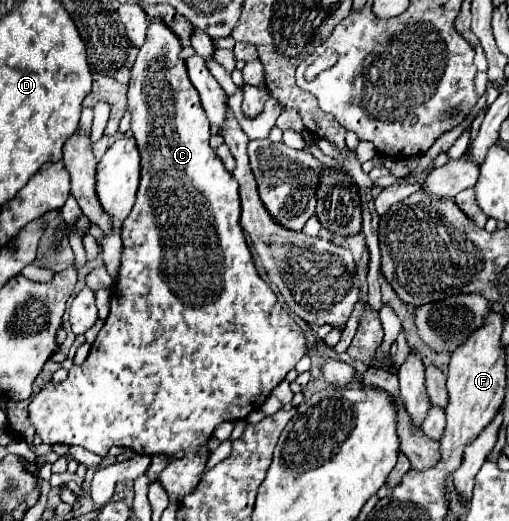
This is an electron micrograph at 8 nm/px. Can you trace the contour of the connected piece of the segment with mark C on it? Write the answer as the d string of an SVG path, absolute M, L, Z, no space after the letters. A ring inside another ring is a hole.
M161 16L153 18L147 28L145 44L139 50L139 56L135 60L135 66L131 70L129 80L129 112L131 112L131 130L137 140L137 148L141 154L141 184L137 190L137 200L131 210L131 214L125 218L121 236L123 236L123 256L121 256L121 270L119 278L111 290L111 312L99 330L87 360L79 368L69 370L69 378L61 384L47 386L33 398L29 404L29 420L35 426L39 438L43 444L79 444L99 456L107 456L111 446L125 446L131 448L137 454L157 456L165 454L171 458L169 466L159 474L159 484L165 488L169 502L181 504L181 500L191 494L203 474L205 464L209 460L209 448L207 442L215 430L217 424L225 420L241 420L247 418L253 410L259 410L261 404L269 398L273 388L285 380L285 374L295 368L295 364L305 356L305 338L301 334L301 328L297 322L283 310L273 290L263 282L255 270L253 258L249 254L249 248L245 244L243 230L239 226L239 194L237 194L237 182L235 178L225 170L223 162L215 156L215 152L209 146L209 122L203 110L199 110L199 94L191 86L185 60L179 58L179 52L183 50L177 34L163 22ZM177 452L183 452L183 458L175 458Z

